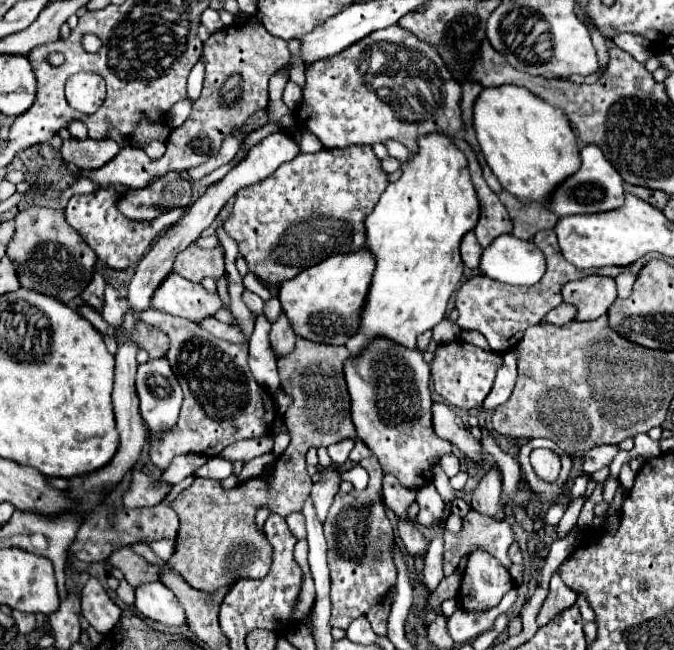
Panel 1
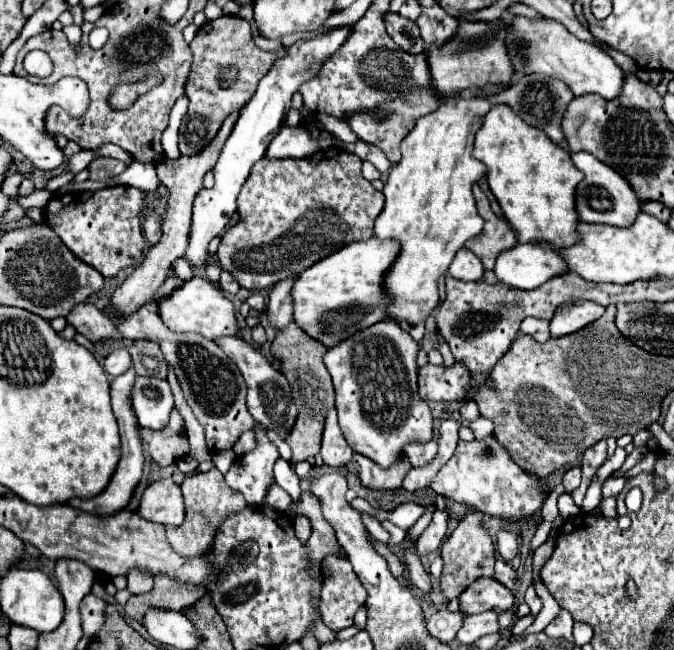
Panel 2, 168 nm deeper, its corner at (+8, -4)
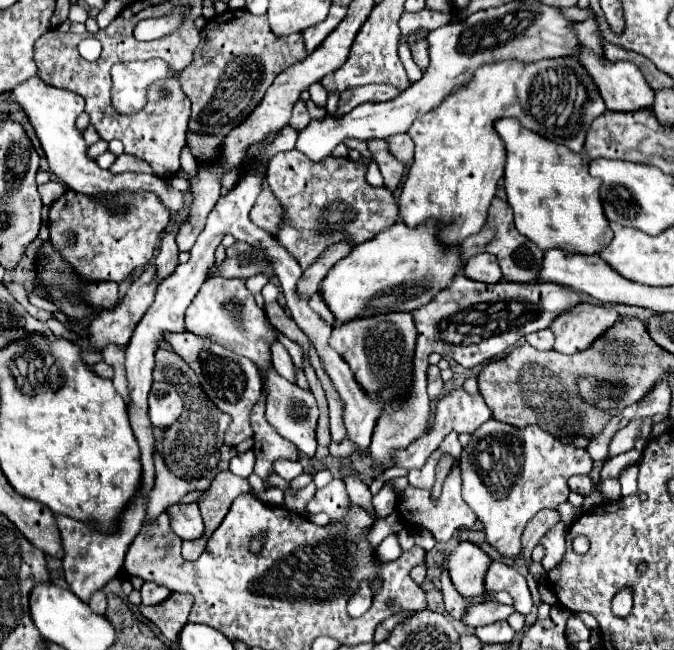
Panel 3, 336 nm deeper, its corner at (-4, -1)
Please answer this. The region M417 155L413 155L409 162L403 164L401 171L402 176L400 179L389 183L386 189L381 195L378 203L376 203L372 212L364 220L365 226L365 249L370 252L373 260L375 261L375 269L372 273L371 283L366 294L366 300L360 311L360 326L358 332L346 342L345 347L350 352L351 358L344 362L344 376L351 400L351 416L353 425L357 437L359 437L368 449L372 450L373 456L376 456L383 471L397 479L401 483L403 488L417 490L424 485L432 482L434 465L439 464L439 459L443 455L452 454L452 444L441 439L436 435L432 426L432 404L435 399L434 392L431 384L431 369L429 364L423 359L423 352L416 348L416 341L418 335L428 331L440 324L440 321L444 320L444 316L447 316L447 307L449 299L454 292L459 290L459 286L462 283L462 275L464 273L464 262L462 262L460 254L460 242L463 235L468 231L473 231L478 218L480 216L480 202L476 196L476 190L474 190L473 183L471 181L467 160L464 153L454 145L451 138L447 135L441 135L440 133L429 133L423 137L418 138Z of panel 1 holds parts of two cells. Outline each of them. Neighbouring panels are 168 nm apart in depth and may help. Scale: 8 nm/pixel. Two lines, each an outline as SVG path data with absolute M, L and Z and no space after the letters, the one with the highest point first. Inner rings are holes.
M429 133L418 138L417 155L403 164L400 179L389 183L372 212L364 220L365 249L375 261L366 300L360 311L358 332L346 342L351 358L357 358L371 343L387 340L406 349L415 349L418 335L440 324L447 316L449 299L459 290L464 273L460 254L463 235L473 231L480 216L480 202L471 181L464 153L451 138Z
M387 340L371 343L357 358L344 362L344 376L351 400L351 416L357 437L372 450L383 471L397 479L403 488L417 490L432 482L434 465L443 455L452 454L452 444L436 435L432 426L432 404L435 399L431 369L420 349L406 349Z

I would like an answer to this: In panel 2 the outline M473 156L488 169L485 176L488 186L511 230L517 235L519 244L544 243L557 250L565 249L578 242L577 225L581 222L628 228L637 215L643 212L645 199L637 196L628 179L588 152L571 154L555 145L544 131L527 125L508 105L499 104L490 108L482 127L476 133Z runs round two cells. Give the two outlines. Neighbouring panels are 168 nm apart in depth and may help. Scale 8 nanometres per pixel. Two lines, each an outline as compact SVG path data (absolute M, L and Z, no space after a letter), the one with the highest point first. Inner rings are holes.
M493 105L484 117L483 124L475 136L473 156L488 169L487 179L491 192L511 230L517 235L519 244L544 243L554 249L572 247L579 240L577 225L581 223L576 209L576 188L584 180L584 174L574 165L571 153L555 145L546 133L531 127L508 105Z
M588 152L571 154L571 158L576 169L584 174L584 180L577 185L575 199L580 221L619 228L631 227L637 215L643 212L645 199L637 196L635 189L629 185L628 179Z

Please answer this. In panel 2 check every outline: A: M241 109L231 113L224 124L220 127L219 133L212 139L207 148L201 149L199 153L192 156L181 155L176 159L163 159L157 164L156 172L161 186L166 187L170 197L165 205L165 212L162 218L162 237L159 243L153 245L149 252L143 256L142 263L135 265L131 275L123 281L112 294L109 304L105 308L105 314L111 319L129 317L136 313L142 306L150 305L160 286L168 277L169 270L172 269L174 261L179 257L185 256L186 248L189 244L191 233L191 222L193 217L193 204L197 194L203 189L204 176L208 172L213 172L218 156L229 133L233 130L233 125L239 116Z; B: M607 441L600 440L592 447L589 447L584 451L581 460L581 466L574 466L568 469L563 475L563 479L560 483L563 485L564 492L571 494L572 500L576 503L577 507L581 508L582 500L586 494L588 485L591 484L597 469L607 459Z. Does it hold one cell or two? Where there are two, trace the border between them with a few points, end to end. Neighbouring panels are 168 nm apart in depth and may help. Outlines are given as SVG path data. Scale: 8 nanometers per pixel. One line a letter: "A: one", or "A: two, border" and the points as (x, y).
A: one
B: two, border (580, 467), (580, 481), (571, 494)

